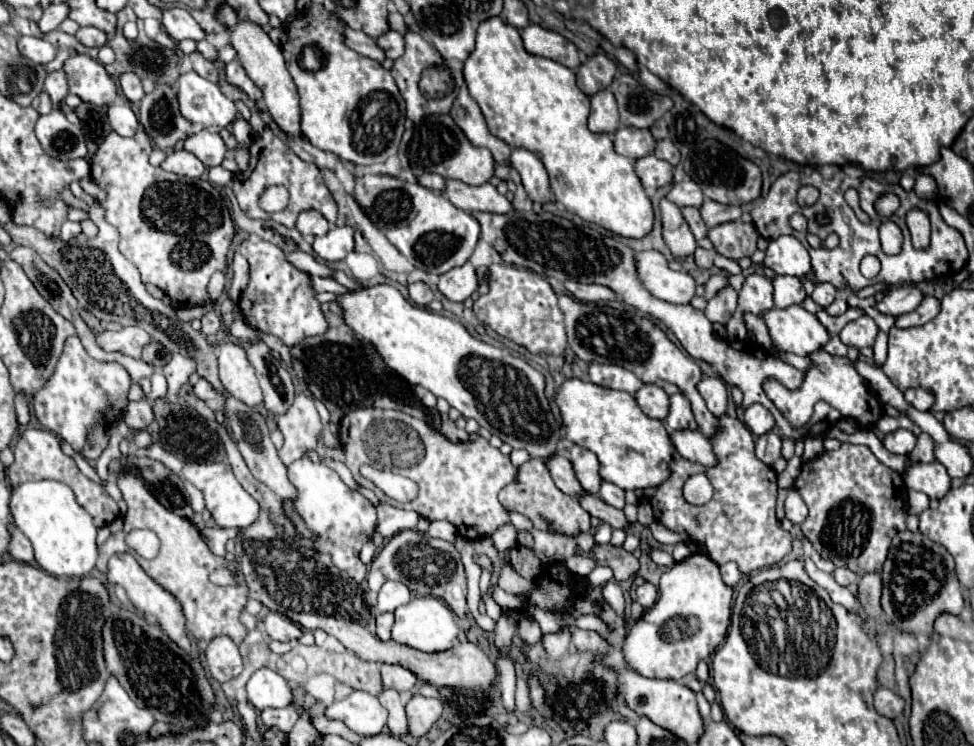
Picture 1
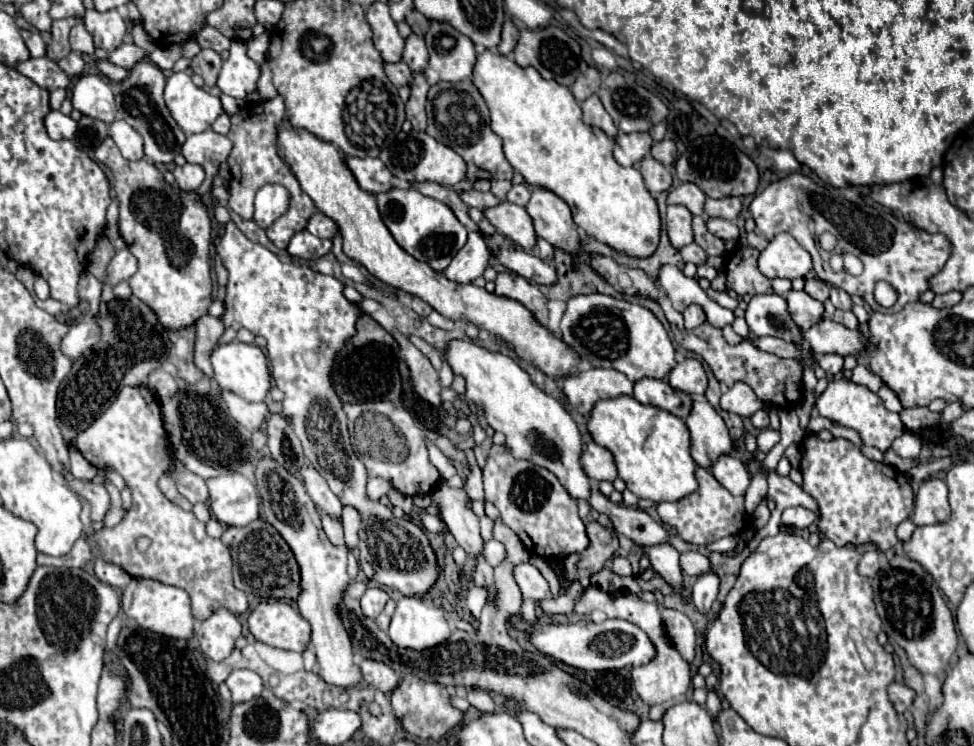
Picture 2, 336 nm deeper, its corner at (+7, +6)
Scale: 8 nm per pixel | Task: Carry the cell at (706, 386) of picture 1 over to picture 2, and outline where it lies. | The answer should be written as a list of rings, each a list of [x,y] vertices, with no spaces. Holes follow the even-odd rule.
[[[693,358],[679,362],[669,374],[669,384],[691,396],[703,396],[707,390],[707,374],[703,364]]]

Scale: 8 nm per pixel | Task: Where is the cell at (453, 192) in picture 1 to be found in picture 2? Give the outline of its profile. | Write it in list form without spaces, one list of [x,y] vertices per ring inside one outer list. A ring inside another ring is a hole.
[[[501,200],[497,206],[485,208],[483,214],[503,236],[509,236],[523,250],[531,250],[535,246],[537,234],[523,206],[517,206],[509,200]]]

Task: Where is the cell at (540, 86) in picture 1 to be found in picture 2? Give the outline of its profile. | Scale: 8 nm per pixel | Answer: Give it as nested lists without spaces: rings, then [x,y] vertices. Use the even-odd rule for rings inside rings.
[[[485,50],[483,54],[477,56],[475,68],[473,68],[473,84],[475,84],[477,90],[481,92],[485,104],[487,104],[487,108],[489,108],[489,112],[491,112],[491,130],[503,140],[505,158],[511,162],[511,166],[513,166],[517,172],[523,174],[523,178],[525,178],[525,182],[527,182],[529,186],[543,186],[543,188],[555,192],[559,198],[563,198],[563,200],[567,202],[567,206],[571,208],[571,214],[573,214],[573,222],[575,222],[585,234],[593,236],[595,240],[599,240],[599,242],[603,242],[603,244],[609,244],[609,246],[615,248],[617,252],[625,252],[627,256],[639,256],[639,258],[651,256],[651,254],[655,252],[655,248],[657,248],[657,244],[659,244],[659,232],[661,232],[661,218],[659,218],[659,210],[657,210],[655,198],[653,198],[653,196],[649,194],[649,190],[645,188],[639,170],[635,170],[633,166],[631,166],[631,168],[625,168],[625,166],[621,166],[621,164],[615,162],[615,158],[613,158],[613,140],[611,140],[603,130],[599,130],[599,128],[593,130],[591,126],[583,124],[583,120],[581,120],[581,114],[583,114],[583,112],[581,112],[581,106],[579,106],[579,102],[575,100],[575,96],[571,94],[571,90],[569,90],[567,86],[563,86],[563,84],[559,84],[559,82],[555,82],[555,80],[545,80],[535,68],[531,68],[531,66],[521,68],[515,60],[511,60],[511,58],[505,56],[505,54],[499,54],[499,52],[495,52],[495,50]]]

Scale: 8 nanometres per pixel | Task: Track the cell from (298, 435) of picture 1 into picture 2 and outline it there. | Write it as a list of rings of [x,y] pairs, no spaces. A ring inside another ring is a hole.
[[[309,464],[301,466],[301,478],[305,482],[305,488],[307,488],[307,494],[311,496],[311,500],[327,514],[333,514],[333,516],[341,516],[341,500],[331,492],[327,480]]]

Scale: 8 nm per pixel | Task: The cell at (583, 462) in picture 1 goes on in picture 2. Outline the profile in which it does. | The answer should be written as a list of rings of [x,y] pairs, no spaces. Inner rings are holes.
[[[595,442],[585,444],[581,454],[581,468],[593,482],[613,482],[617,478],[617,468],[611,452],[597,446]]]

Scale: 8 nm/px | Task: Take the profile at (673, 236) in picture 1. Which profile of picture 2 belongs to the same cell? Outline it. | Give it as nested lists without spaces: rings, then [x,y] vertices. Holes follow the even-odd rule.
[[[667,206],[667,234],[671,240],[673,248],[683,248],[685,244],[693,242],[693,232],[691,232],[691,212],[683,206]]]

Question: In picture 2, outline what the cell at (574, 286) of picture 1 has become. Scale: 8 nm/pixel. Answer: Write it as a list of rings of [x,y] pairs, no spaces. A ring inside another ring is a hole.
[[[501,248],[497,254],[499,264],[503,264],[507,270],[513,270],[515,274],[537,282],[551,286],[557,282],[557,272],[551,264],[543,262],[541,258],[525,252],[525,250],[511,250],[511,248]]]

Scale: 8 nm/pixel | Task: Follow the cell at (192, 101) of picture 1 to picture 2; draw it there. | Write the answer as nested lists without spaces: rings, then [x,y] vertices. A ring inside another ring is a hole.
[[[173,72],[167,78],[165,102],[187,136],[211,128],[215,118],[223,114],[221,100],[195,86],[187,72]]]

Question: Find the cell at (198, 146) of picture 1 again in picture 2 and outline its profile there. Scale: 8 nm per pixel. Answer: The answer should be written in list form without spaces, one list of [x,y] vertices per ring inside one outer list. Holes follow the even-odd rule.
[[[211,128],[205,132],[199,132],[199,134],[187,136],[181,154],[185,156],[187,162],[199,164],[205,170],[205,182],[199,190],[201,198],[211,188],[211,180],[217,174],[219,166],[227,160],[231,148],[233,148],[233,142],[227,136],[217,134]]]

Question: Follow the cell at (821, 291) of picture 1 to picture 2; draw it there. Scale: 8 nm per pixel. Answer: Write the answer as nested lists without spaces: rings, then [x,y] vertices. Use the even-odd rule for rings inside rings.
[[[807,278],[807,282],[805,282],[805,292],[811,296],[811,298],[815,298],[815,300],[819,300],[819,302],[825,302],[827,298],[829,298],[829,286],[823,282],[823,280],[819,280],[819,278]]]

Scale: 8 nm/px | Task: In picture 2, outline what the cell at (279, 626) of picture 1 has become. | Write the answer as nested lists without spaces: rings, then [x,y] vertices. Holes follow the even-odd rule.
[[[261,602],[249,616],[251,634],[269,646],[303,652],[311,628],[289,602]]]

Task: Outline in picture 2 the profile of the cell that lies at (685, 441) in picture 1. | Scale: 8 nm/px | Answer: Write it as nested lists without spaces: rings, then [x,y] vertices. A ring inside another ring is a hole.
[[[723,454],[719,456],[711,466],[709,466],[709,472],[713,474],[713,478],[725,486],[731,494],[739,496],[739,494],[745,494],[751,478],[749,478],[749,472],[745,468],[745,464],[731,456],[731,454]]]

